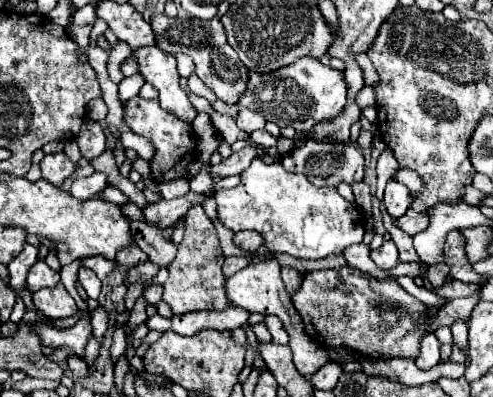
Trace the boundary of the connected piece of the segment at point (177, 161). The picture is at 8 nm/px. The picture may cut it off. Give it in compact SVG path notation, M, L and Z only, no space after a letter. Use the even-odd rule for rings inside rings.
M135 96L125 104L123 120L135 134L149 138L149 142L153 144L155 154L149 160L149 170L155 184L163 184L187 176L187 168L195 160L195 148L197 148L197 138L193 136L193 128L189 122L179 120L171 112L165 112L159 106L159 100L143 100L141 96Z

